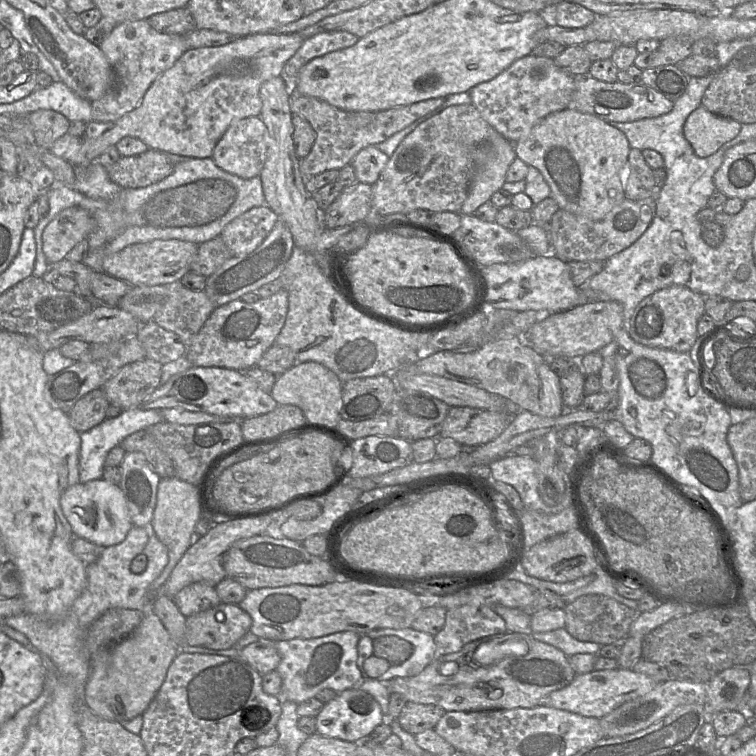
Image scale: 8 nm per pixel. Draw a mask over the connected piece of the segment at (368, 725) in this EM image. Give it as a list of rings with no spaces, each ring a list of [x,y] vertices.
[[[350,688],[338,692],[332,700],[324,704],[315,719],[317,733],[348,742],[357,742],[368,739],[374,728],[386,721],[386,716],[370,693],[360,688]]]

